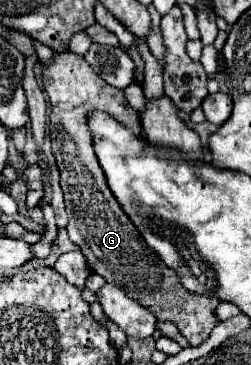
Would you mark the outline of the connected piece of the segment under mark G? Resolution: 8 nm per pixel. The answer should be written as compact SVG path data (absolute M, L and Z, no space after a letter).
M69 50L55 54L55 62L43 68L43 86L53 104L49 128L53 140L53 156L57 158L57 166L61 170L61 188L69 214L69 238L81 248L89 262L89 268L95 274L103 276L115 286L119 284L127 296L143 306L149 306L157 320L173 322L191 346L203 344L209 338L211 330L217 326L215 308L219 306L219 300L213 296L187 292L179 282L175 270L167 268L167 264L163 264L163 260L147 246L141 232L135 228L135 224L131 224L123 208L119 208L93 152L89 128L91 112L107 112L119 124L135 132L135 136L143 136L139 114L129 106L123 90L111 88L89 68L83 56L71 54Z

